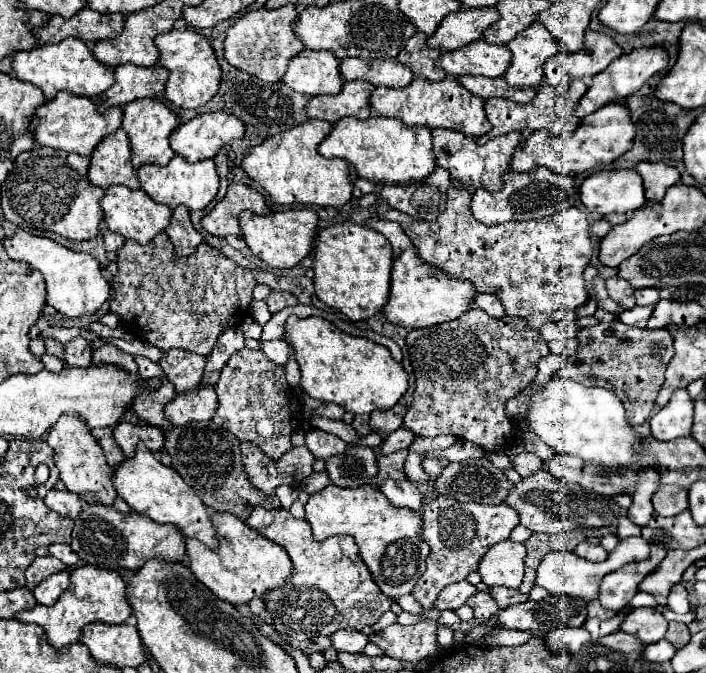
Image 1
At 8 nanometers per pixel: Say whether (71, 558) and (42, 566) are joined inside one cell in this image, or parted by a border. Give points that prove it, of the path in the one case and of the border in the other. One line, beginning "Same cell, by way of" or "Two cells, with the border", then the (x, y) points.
Two cells, with the border (49, 554), (54, 555), (55, 557), (57, 557), (57, 559), (63, 561), (67, 569)

